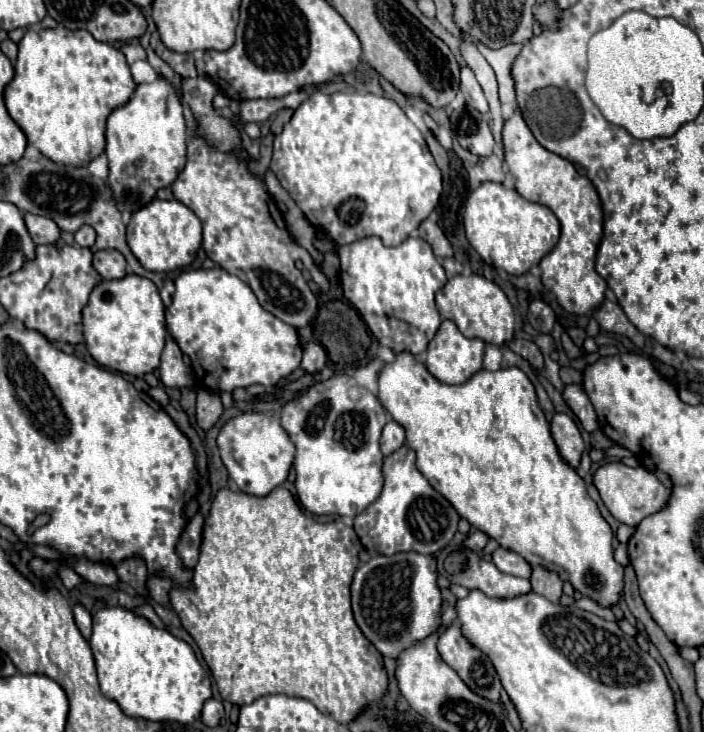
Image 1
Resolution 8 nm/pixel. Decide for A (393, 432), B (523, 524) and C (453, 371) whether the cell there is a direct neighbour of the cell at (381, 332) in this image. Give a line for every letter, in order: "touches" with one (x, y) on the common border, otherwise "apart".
A: apart
B: touches (408, 352)
C: touches (432, 338)

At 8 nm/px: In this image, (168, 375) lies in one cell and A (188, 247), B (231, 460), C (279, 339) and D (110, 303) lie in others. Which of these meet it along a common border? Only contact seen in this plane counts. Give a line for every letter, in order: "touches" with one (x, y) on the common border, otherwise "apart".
A: apart
B: apart
C: touches (176, 343)
D: touches (161, 352)

